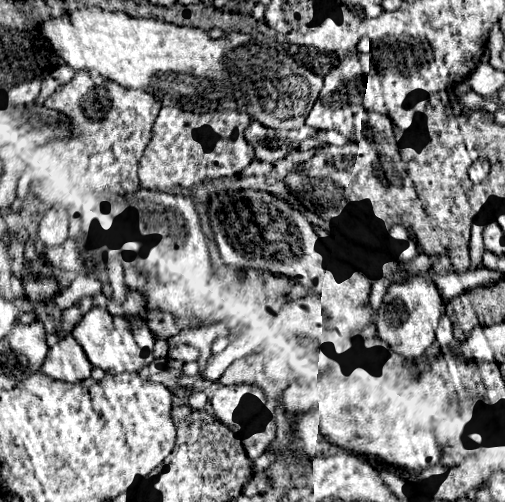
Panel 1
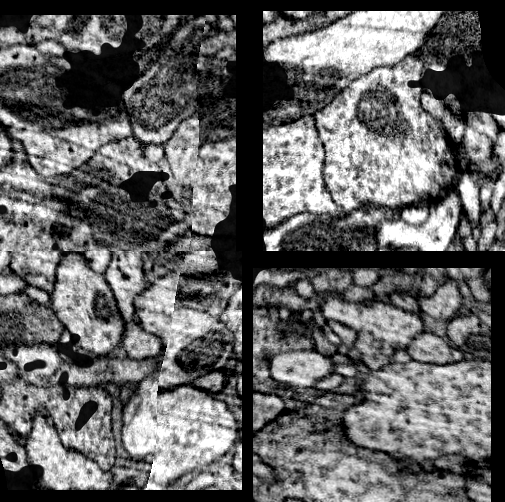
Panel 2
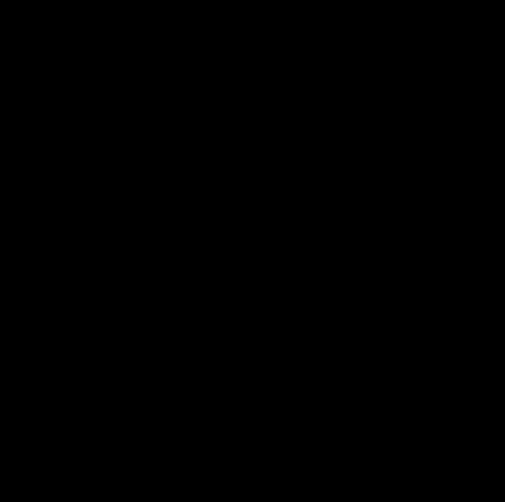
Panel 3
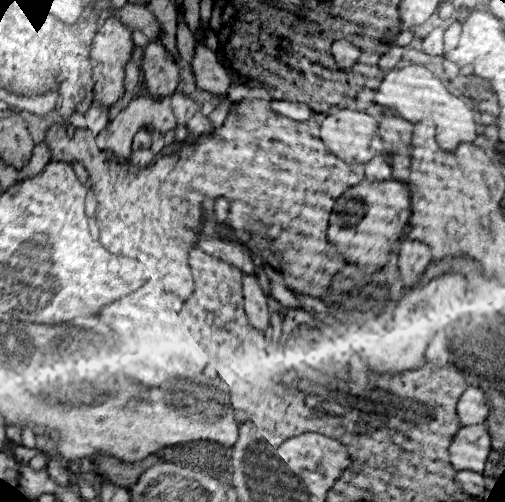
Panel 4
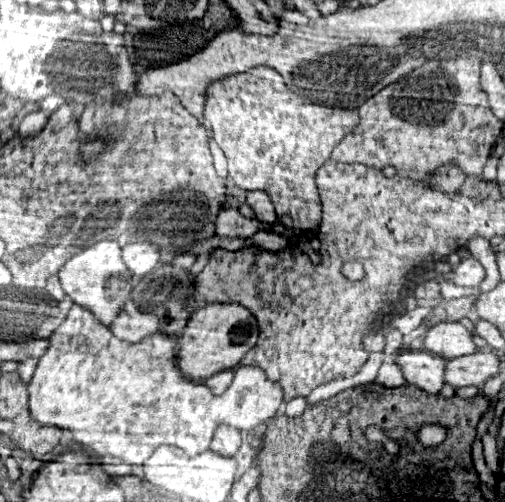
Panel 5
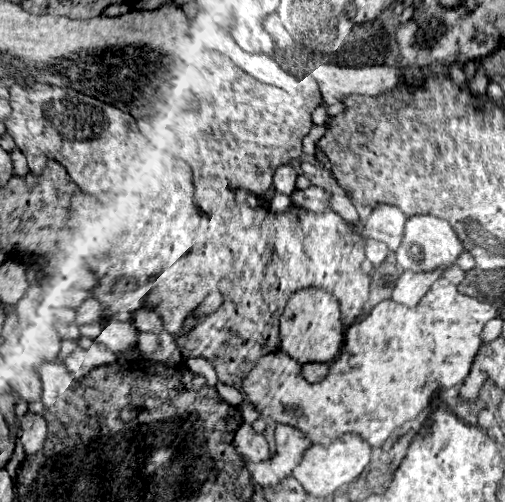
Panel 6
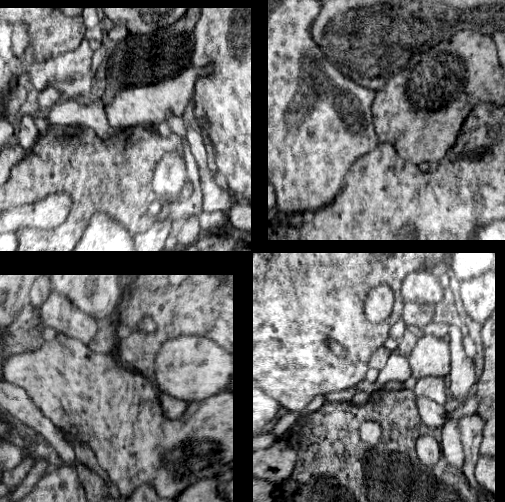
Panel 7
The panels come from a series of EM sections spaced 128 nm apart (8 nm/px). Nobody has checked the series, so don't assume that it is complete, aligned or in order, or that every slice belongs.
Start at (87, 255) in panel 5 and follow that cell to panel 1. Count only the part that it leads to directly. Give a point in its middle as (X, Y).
(409, 323)

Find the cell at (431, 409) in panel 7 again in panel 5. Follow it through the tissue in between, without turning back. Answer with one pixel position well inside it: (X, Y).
(425, 371)

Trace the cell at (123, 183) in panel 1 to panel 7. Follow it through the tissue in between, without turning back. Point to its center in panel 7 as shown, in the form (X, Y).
(420, 112)

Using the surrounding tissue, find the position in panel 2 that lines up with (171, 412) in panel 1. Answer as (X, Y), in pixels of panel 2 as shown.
(333, 404)

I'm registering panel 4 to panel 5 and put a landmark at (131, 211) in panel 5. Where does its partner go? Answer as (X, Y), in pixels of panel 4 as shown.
(322, 386)

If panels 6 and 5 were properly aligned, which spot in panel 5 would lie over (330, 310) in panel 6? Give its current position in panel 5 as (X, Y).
(207, 321)

